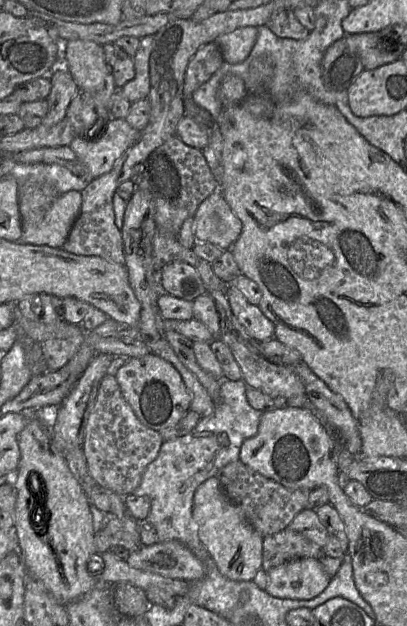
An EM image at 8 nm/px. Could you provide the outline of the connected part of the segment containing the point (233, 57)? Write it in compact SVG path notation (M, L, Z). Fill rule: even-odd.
M242 27L219 36L216 40L223 59L230 64L245 61L250 55L258 34L257 27Z

